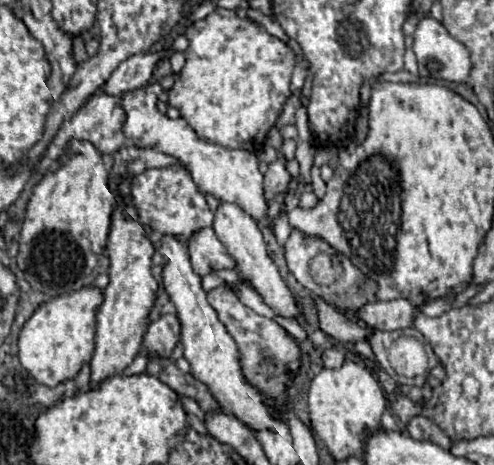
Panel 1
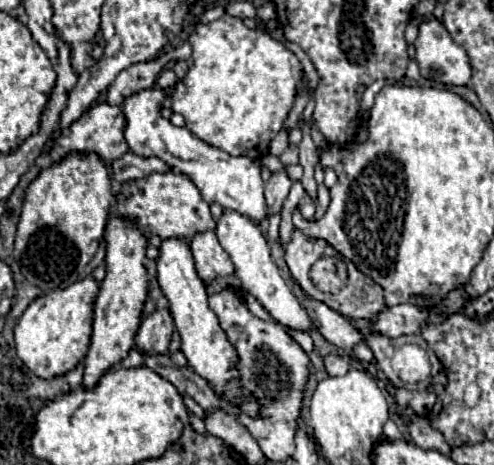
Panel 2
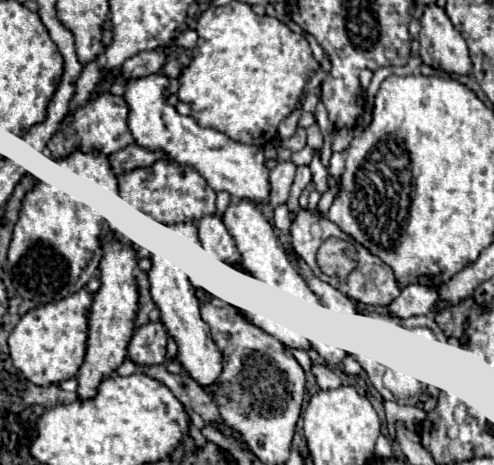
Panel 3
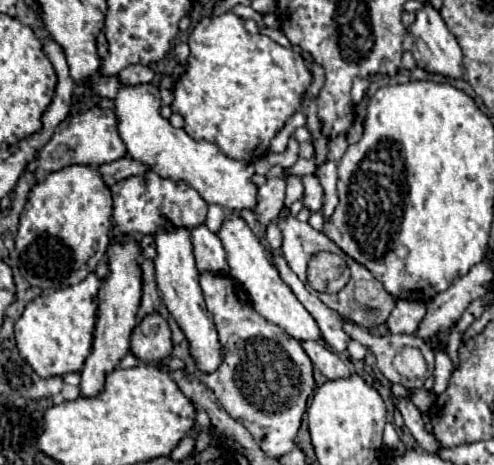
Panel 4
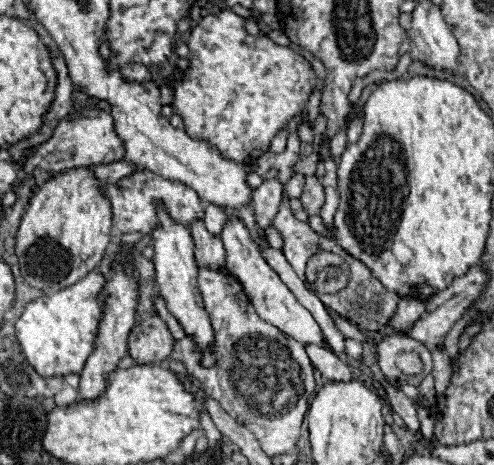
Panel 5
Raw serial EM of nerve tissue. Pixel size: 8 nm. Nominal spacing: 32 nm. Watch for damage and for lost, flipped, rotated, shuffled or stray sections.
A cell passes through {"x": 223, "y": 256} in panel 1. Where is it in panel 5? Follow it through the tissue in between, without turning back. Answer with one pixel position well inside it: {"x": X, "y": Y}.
{"x": 210, "y": 253}

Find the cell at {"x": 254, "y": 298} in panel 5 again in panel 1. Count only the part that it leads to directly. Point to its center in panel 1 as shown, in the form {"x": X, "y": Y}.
{"x": 234, "y": 226}

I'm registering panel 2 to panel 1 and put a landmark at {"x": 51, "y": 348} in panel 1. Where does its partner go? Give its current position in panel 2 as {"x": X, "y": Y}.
{"x": 47, "y": 341}

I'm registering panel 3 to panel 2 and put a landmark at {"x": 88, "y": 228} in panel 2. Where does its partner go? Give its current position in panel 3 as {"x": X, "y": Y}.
{"x": 82, "y": 240}

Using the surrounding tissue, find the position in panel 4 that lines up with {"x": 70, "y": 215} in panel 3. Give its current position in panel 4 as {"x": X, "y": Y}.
{"x": 76, "y": 205}

